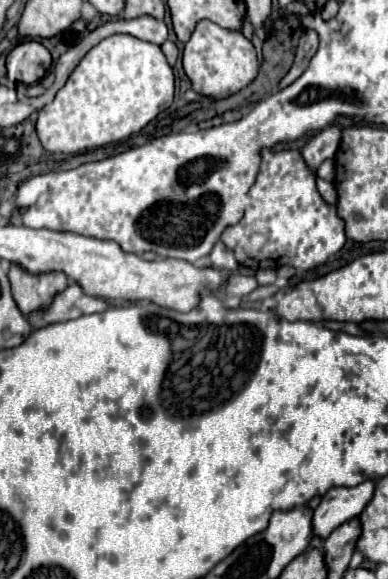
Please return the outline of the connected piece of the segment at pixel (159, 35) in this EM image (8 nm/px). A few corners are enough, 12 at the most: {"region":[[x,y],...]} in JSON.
{"region":[[152,16],[110,20],[78,46],[80,56],[112,34],[162,44],[168,28]]}

